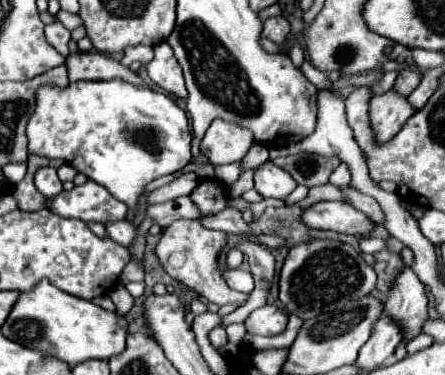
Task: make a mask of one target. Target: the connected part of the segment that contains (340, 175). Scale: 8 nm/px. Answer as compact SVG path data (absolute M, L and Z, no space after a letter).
M339 164L339 166L337 166L337 170L331 174L329 182L331 182L333 186L347 186L347 184L351 182L351 174L349 174L347 164Z

